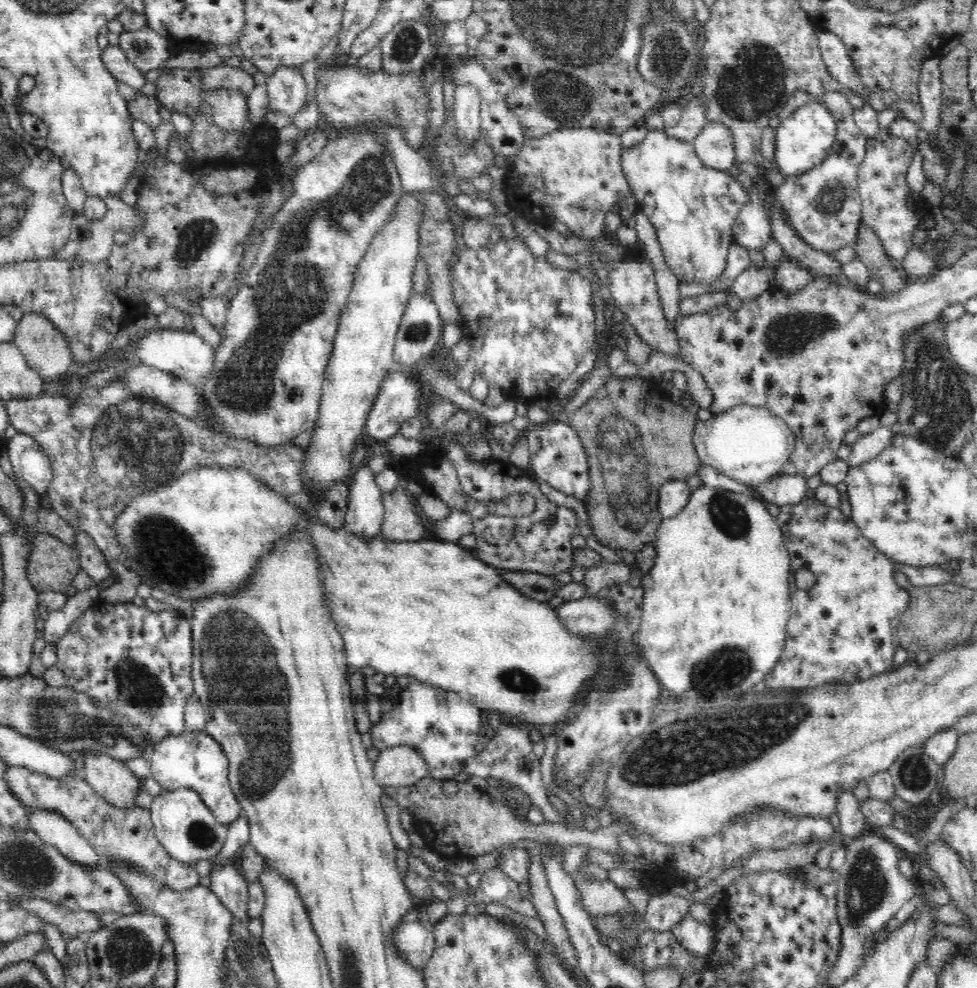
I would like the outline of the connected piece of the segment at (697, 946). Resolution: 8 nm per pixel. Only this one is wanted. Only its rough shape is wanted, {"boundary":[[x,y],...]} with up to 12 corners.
{"boundary":[[690,914],[671,931],[697,956],[714,952],[712,925]]}

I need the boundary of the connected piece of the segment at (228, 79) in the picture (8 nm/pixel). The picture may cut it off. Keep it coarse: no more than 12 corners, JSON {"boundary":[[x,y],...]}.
{"boundary":[[240,67],[197,68],[204,91],[226,88],[246,98],[253,76]]}

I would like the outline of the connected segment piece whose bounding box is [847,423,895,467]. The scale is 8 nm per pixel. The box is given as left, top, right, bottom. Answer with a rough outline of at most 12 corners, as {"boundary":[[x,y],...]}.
{"boundary":[[879,424],[851,446],[848,464],[876,458],[893,440],[895,429]]}

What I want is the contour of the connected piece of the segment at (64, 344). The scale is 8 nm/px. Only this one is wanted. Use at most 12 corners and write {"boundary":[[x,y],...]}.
{"boundary":[[40,313],[18,320],[13,341],[43,382],[74,369],[66,335]]}

